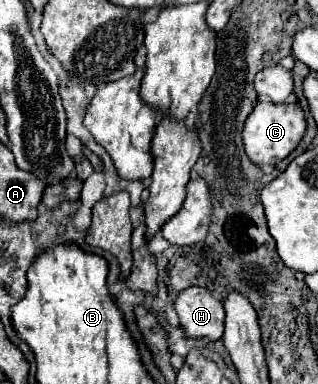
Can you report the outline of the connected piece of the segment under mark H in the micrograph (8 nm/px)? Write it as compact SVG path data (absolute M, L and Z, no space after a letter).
M187 288L175 298L175 312L189 338L219 340L223 336L225 310L205 288Z

